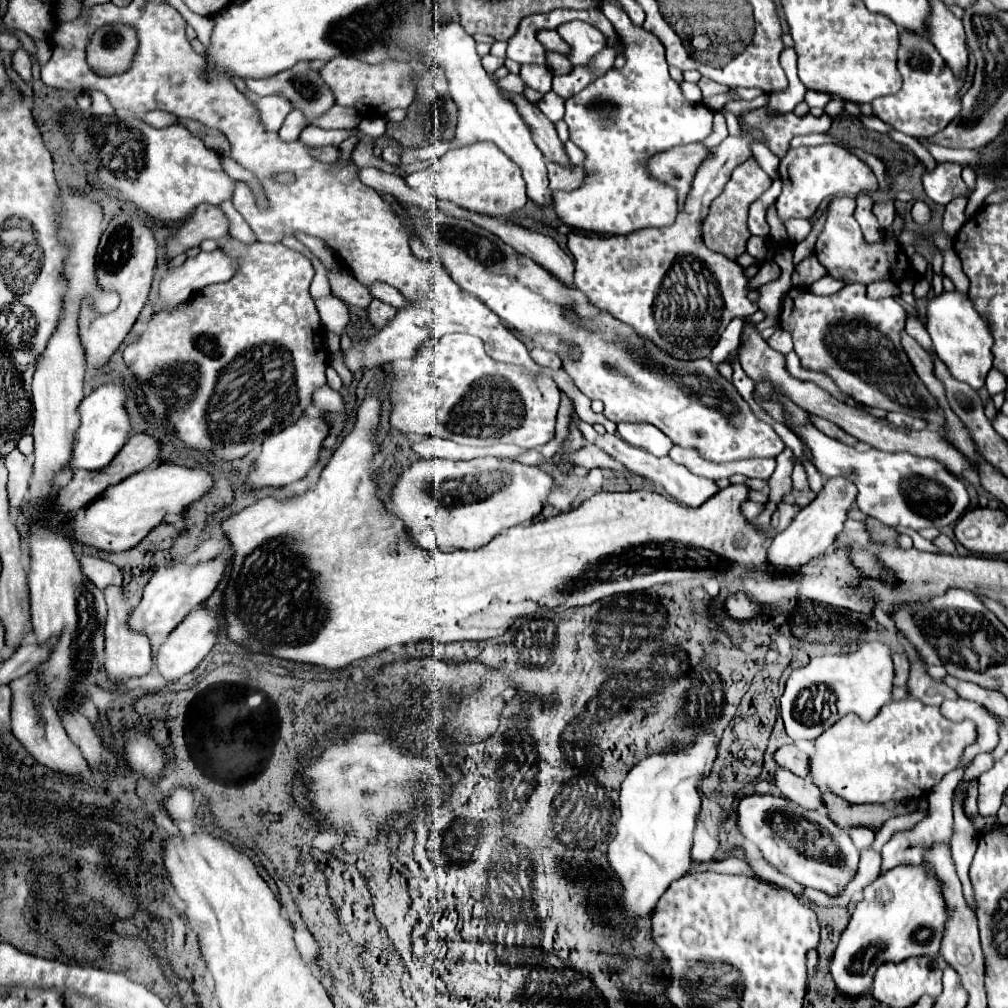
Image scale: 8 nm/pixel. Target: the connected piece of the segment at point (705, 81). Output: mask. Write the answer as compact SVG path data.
M704 76L699 80L698 86L701 89L703 98L710 98L729 90L729 87L718 84L717 82Z

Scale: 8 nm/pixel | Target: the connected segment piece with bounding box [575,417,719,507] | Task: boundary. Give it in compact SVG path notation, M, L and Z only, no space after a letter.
M575 417L575 425L577 425L577 429L581 431L581 435L583 435L583 439L585 439L587 445L595 445L595 447L603 449L605 453L609 453L615 461L619 461L619 463L621 463L623 467L627 467L629 471L639 473L639 475L643 475L643 477L647 477L647 479L663 485L663 489L665 489L671 497L675 497L679 503L683 503L683 505L687 505L687 507L699 507L701 503L705 503L707 499L711 499L711 497L719 491L719 487L715 485L715 481L705 479L705 477L699 477L699 475L693 475L689 469L685 469L683 465L673 463L669 457L661 457L661 459L659 459L659 457L647 453L645 449L639 449L639 447L633 447L633 445L625 443L619 435L609 435L609 433L597 435L595 429L593 429L589 423L581 421L579 417Z

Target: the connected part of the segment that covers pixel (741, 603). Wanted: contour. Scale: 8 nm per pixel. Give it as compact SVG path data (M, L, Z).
M743 593L729 597L725 603L725 609L733 619L739 619L739 621L747 621L747 619L761 615L761 607L751 603Z

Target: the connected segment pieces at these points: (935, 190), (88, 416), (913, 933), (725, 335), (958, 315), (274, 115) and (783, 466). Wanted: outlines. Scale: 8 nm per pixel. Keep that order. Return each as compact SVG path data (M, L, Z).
M937 163L935 169L925 169L923 187L929 199L941 205L947 205L951 199L967 193L959 163Z
M119 383L101 385L91 395L87 395L83 399L81 427L77 429L73 459L69 465L71 471L75 471L75 469L89 469L89 471L103 469L121 451L121 447L127 443L129 431L131 431L131 421L129 421L125 401L127 401L127 389L125 389L125 385L119 385Z
M901 865L885 871L885 875L863 891L863 901L857 903L849 927L835 949L831 973L837 989L849 997L857 997L871 987L875 969L881 963L899 963L915 955L935 957L947 919L949 907L943 899L943 887L931 867Z
M734 318L721 334L717 345L713 347L713 351L711 351L709 356L713 365L717 366L719 363L723 362L727 356L738 347L743 324L743 319Z
M955 289L955 291L943 291L941 295L933 295L927 301L925 327L931 335L931 341L939 359L947 365L951 375L957 381L971 385L973 389L983 387L985 377L993 365L993 355L991 355L993 335L991 335L989 321L979 311L975 311L967 293L961 293Z
M267 95L259 101L259 113L261 121L269 131L279 131L283 119L293 109L293 105L283 95Z
M789 447L783 449L781 455L777 455L777 469L769 479L769 502L763 516L769 517L769 525L772 515L777 509L777 504L782 501L783 495L793 489L791 474L793 471L793 451Z

